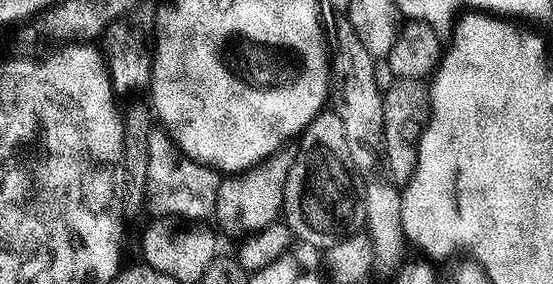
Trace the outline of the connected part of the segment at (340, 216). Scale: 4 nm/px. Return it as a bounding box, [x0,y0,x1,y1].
[282,111,366,247]

